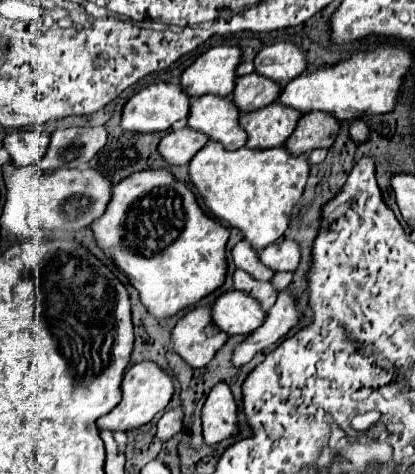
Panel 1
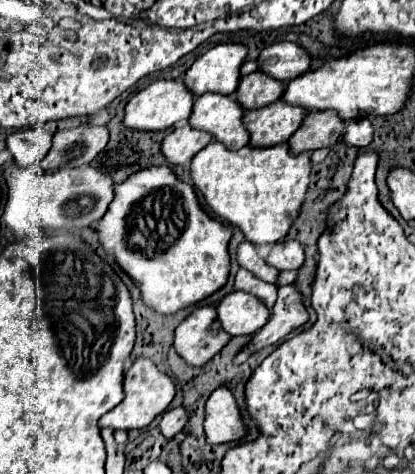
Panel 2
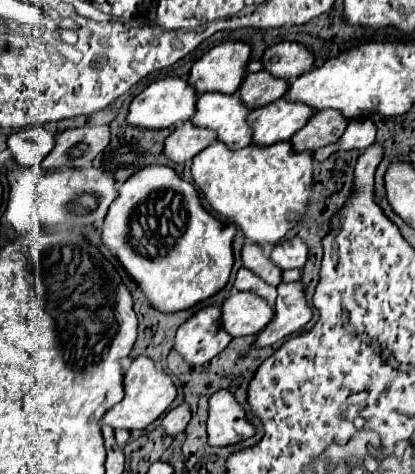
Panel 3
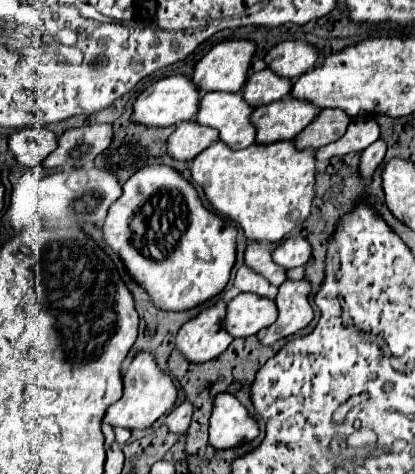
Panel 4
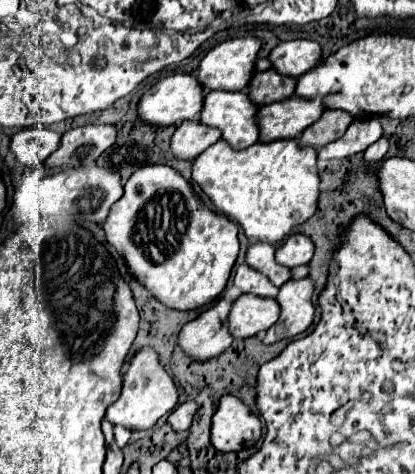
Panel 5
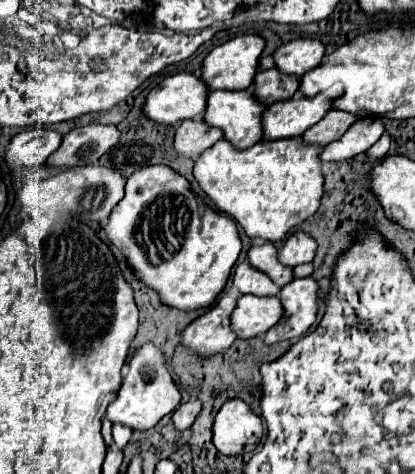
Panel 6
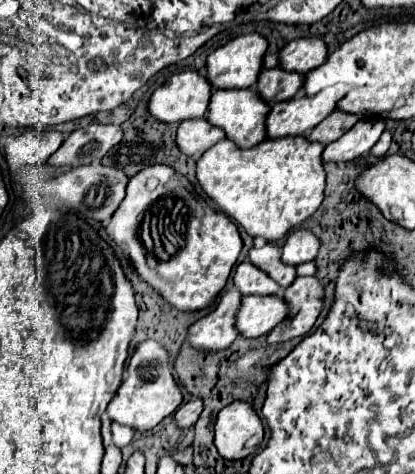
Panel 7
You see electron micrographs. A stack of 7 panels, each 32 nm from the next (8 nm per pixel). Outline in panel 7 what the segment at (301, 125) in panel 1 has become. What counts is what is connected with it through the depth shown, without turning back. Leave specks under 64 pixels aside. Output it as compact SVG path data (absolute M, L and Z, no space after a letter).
M334 110L326 120L322 120L308 134L308 140L320 142L320 144L326 146L326 144L338 140L342 134L346 134L358 120L360 120L360 116L356 116L356 114L348 114L348 112L342 112L342 110Z

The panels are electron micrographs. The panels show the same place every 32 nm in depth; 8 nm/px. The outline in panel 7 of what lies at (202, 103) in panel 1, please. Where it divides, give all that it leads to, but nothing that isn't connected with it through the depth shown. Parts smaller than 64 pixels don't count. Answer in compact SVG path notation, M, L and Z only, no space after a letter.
M238 88L238 90L214 90L210 100L210 112L208 122L222 128L226 132L226 138L234 140L240 148L252 148L266 140L264 136L264 116L268 112L268 102L260 100L260 94L256 94L256 88Z

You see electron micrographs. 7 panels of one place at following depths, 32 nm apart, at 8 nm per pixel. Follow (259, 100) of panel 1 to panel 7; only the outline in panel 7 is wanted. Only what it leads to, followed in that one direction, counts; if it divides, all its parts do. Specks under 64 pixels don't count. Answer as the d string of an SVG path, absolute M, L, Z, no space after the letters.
M276 66L272 70L262 70L256 90L272 106L272 104L294 98L296 92L302 88L302 84L304 84L304 74L288 72L284 68Z

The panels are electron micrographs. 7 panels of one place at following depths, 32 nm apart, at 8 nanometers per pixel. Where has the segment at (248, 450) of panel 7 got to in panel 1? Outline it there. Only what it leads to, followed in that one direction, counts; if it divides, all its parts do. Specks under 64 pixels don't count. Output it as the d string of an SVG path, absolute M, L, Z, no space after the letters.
M220 382L210 390L202 410L202 426L206 444L218 444L240 434L238 406L226 382Z

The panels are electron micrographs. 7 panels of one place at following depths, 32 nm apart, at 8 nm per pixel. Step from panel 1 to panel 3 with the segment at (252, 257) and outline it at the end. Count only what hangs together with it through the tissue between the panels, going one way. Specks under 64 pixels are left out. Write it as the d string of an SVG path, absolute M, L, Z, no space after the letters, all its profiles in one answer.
M244 244L242 248L242 262L246 268L250 268L254 274L264 278L268 284L278 286L282 282L282 270L276 268L270 258L266 258L264 248L260 244Z

